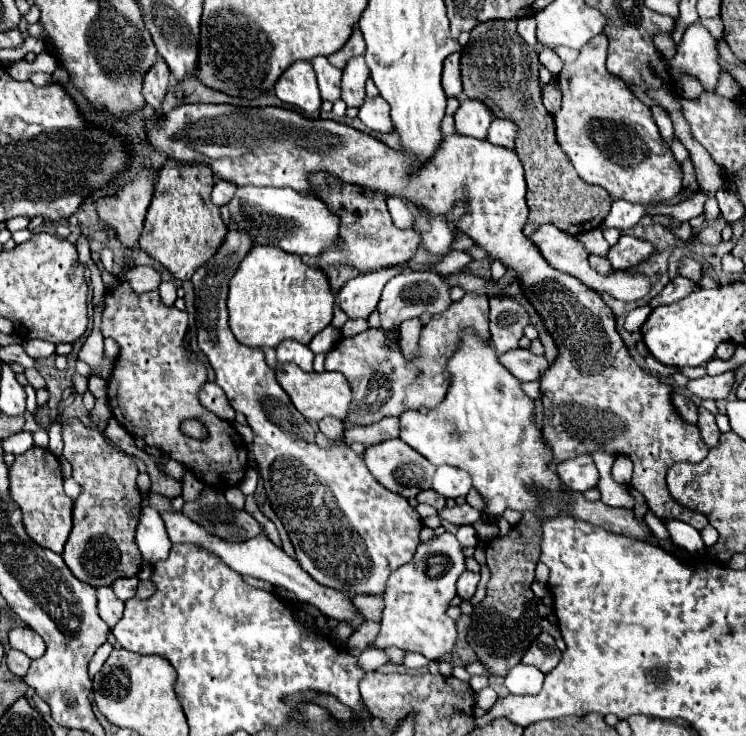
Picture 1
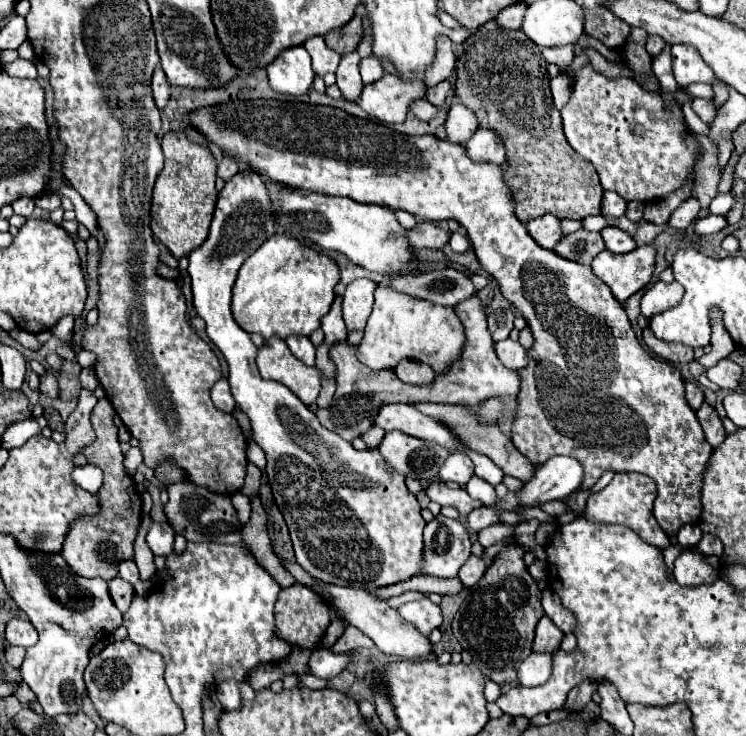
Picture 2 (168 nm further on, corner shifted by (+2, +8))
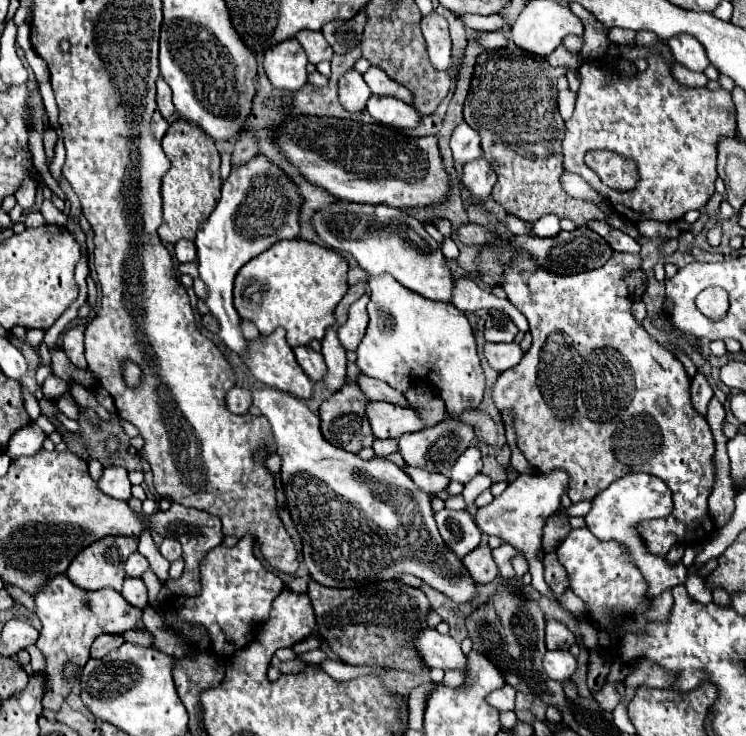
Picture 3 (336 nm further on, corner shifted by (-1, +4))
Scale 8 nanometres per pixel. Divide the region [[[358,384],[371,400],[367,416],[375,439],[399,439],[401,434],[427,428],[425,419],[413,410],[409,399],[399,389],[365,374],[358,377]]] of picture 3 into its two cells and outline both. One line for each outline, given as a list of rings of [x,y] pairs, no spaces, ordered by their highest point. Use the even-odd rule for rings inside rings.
[[[365,374],[358,377],[358,384],[362,389],[363,394],[370,398],[371,401],[389,402],[397,406],[411,407],[409,399],[406,399],[403,392],[399,389],[392,388],[386,382],[365,376]]]
[[[370,401],[367,416],[375,439],[399,439],[401,434],[427,428],[425,419],[412,406],[406,408],[389,402]]]

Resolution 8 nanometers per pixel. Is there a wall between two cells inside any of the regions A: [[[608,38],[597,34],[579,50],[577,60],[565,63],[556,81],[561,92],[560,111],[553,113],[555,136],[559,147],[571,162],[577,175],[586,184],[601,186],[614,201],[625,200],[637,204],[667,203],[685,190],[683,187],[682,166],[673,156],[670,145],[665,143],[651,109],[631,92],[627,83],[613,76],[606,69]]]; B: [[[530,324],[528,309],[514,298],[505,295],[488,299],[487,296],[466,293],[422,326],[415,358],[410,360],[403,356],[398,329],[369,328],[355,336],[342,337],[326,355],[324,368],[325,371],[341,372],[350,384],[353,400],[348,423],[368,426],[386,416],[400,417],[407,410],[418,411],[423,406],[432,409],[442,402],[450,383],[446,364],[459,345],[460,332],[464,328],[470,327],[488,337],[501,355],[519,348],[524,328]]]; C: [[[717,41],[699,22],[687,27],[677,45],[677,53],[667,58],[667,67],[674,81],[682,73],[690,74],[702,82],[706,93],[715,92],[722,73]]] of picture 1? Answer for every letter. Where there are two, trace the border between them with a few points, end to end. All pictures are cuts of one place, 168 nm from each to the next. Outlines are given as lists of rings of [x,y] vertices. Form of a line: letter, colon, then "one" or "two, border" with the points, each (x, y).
A: one
B: two, border (489, 299), (487, 303), (489, 308), (487, 326), (489, 337)
C: one

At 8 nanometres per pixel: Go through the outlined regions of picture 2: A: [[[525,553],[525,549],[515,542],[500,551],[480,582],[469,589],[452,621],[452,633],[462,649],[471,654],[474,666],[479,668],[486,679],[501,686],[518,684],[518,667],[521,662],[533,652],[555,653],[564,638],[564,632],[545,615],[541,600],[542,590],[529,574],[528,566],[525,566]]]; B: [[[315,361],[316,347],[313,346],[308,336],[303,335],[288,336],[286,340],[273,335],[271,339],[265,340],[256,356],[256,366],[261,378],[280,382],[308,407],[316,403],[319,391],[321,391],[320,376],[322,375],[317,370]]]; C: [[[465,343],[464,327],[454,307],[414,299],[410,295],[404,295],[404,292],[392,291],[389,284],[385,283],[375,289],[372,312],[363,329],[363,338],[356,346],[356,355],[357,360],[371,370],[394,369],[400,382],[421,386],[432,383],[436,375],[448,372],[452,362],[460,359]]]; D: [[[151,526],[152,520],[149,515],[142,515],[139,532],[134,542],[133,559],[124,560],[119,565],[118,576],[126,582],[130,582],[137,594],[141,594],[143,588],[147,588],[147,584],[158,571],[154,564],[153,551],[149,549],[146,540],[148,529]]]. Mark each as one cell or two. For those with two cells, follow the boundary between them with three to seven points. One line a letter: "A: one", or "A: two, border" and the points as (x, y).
A: two, border (544, 614), (538, 620), (535, 627), (531, 646), (533, 651)
B: two, border (284, 340), (288, 349), (296, 358), (306, 365), (314, 366)
C: two, border (394, 369), (403, 359), (412, 359), (426, 363), (435, 375)
D: two, border (133, 559), (138, 569), (138, 576), (148, 582)

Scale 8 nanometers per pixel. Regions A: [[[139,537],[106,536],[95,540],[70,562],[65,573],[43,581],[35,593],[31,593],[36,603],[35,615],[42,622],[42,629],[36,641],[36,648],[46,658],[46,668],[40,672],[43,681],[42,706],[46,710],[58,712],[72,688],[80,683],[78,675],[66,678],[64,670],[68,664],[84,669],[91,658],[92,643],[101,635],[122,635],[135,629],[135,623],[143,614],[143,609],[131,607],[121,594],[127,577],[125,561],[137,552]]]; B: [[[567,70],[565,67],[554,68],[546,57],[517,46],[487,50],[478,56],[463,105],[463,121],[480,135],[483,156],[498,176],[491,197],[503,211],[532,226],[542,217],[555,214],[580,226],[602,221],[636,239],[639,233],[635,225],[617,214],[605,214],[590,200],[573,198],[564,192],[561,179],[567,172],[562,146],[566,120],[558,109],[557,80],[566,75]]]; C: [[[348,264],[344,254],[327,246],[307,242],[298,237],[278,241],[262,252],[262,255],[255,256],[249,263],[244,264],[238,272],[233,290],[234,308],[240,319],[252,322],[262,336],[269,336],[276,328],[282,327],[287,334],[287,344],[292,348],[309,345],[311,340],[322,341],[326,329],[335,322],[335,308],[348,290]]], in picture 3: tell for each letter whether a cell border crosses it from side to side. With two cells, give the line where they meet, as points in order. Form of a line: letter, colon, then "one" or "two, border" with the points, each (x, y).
A: two, border (65, 572), (65, 575), (73, 583), (85, 589), (92, 590), (109, 586), (120, 591)
B: one
C: one

